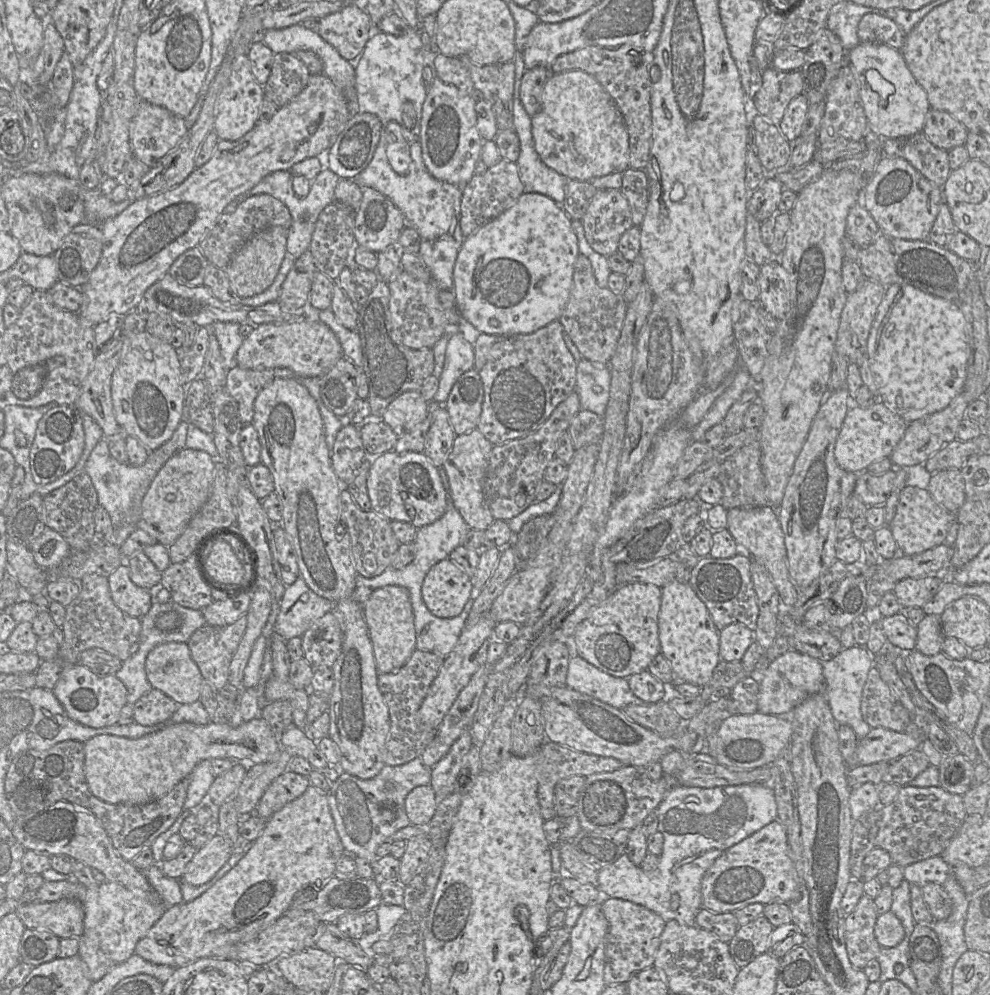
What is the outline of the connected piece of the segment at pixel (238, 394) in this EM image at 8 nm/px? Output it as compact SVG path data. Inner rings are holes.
M235 366L227 374L226 388L237 401L244 425L254 418L254 403L259 393L275 379L274 369L244 369Z

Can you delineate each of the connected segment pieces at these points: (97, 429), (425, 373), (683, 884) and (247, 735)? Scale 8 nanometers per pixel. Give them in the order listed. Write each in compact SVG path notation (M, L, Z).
M84 411L78 412L82 420L85 435L85 444L82 455L77 464L69 472L51 483L38 486L36 493L41 495L42 497L47 495L51 491L65 485L81 472L85 472L85 465L91 452L93 451L97 443L105 438L101 427L89 414Z
M379 278L366 301L361 306L354 305L358 312L356 333L360 338L362 365L368 385L366 400L371 409L371 416L366 421L382 421L386 409L397 397L408 391L420 391L434 370L432 349L411 349L393 339L389 299L388 282Z
M744 784L738 786L714 788L677 786L670 790L670 792L664 797L655 812L658 818L658 832L660 832L663 836L663 849L662 853L659 856L659 863L657 868L653 871L646 872L640 866L635 865L624 852L624 854L622 854L621 857L613 864L598 871L597 888L599 889L603 897L620 898L623 900L631 901L659 914L666 922L669 920L676 920L679 923L687 926L697 926L695 923L695 917L698 911L702 908L701 881L707 869L725 850L749 837L770 822L778 819L774 791L770 787L763 784Z
M262 718L237 728L214 722L207 725L183 722L136 739L96 735L84 743L84 770L91 793L100 800L110 804L144 805L167 795L202 760L249 759L264 763L276 760L281 749L280 741Z

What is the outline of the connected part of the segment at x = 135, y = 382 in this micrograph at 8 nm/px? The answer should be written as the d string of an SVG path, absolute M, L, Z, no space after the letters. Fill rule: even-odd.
M147 331L122 340L123 352L111 385L116 421L125 435L136 437L154 451L171 439L184 418L185 385L181 383L178 350Z

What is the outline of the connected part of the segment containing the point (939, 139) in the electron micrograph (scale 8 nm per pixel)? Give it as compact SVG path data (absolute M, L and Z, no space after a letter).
M930 108L923 133L933 145L948 152L956 146L964 146L968 130L948 112Z

